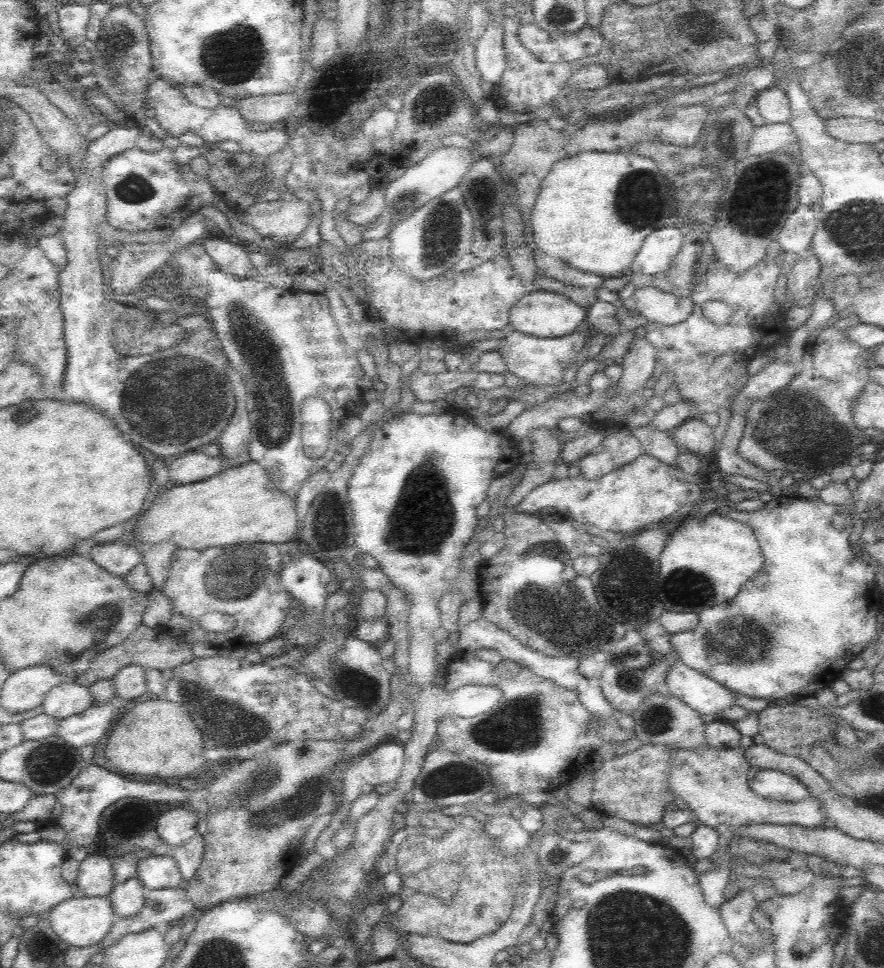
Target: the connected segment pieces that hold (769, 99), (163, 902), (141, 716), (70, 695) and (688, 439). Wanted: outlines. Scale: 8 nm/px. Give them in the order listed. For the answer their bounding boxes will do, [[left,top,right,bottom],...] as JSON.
[[753,85,790,123],[101,888,193,947],[106,697,208,778],[42,679,92,720],[672,419,718,455]]

